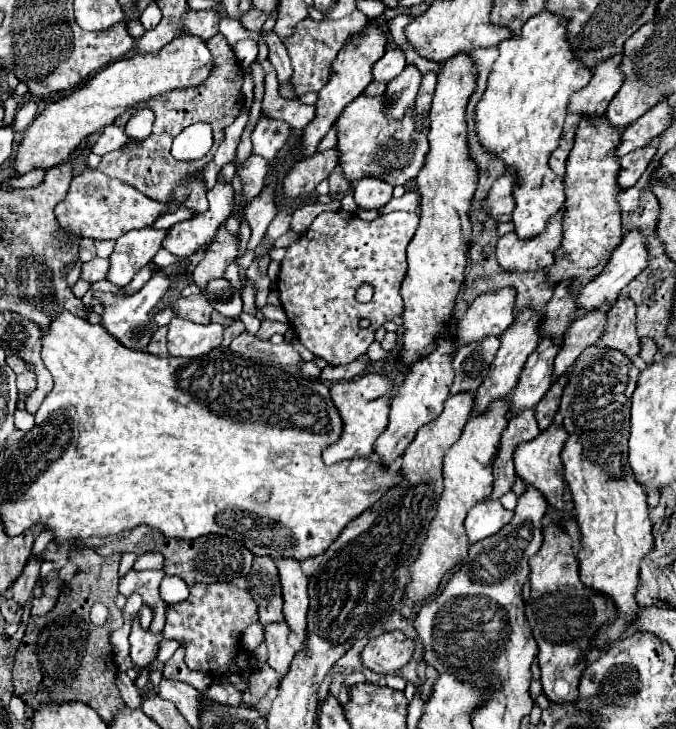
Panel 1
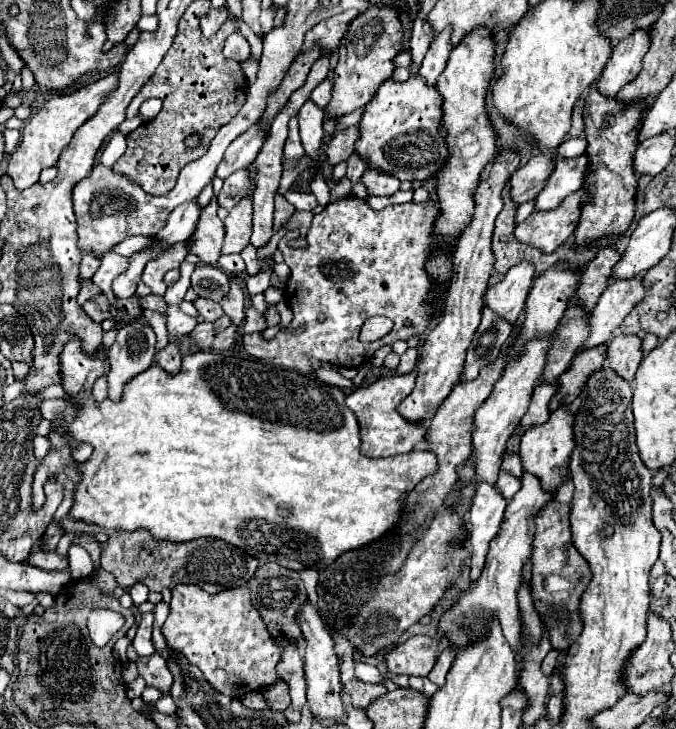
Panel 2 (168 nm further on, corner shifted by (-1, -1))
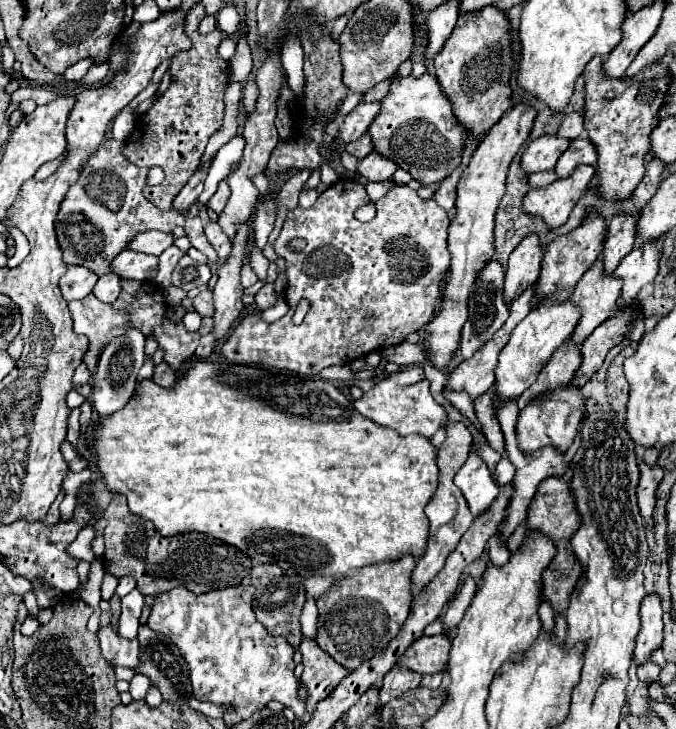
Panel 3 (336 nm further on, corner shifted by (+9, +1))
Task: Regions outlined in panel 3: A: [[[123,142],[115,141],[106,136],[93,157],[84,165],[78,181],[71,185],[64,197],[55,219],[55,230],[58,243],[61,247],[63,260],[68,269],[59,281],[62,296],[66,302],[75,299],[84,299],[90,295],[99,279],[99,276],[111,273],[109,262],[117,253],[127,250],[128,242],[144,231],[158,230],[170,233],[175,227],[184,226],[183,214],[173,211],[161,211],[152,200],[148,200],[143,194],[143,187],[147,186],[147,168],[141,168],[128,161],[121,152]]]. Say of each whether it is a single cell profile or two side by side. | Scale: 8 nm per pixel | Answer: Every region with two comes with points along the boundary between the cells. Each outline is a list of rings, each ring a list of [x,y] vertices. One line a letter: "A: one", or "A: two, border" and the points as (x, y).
A: two, border (69, 266), (71, 264), (80, 264), (90, 268), (99, 275)

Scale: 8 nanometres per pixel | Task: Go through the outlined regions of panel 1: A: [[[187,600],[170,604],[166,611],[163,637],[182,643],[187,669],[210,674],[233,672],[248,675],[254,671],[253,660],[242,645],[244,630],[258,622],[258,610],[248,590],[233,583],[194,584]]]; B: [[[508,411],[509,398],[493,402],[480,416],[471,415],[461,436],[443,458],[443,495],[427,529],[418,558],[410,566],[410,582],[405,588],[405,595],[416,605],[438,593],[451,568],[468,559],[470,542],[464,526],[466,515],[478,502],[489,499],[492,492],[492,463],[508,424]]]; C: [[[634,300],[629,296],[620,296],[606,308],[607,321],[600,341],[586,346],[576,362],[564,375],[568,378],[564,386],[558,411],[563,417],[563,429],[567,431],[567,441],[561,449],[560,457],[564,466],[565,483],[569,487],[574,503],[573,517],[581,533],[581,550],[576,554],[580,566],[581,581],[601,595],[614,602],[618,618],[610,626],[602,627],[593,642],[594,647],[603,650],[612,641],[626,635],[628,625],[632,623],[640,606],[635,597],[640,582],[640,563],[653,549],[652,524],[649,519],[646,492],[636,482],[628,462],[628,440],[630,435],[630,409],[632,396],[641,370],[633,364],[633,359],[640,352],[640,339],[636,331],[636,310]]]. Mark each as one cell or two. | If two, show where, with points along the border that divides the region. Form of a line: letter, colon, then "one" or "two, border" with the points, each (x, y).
A: one
B: one
C: two, border (602, 345), (618, 349), (632, 360)

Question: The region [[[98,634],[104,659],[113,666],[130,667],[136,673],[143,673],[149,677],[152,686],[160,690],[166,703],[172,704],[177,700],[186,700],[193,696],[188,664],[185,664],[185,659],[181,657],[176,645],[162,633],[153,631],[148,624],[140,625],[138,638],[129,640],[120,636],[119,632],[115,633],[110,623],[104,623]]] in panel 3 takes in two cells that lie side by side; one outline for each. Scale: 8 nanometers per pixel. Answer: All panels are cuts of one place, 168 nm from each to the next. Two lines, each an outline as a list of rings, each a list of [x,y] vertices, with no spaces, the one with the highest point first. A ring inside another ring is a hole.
[[[104,623],[99,629],[99,643],[104,659],[113,666],[139,668],[140,645],[137,639],[124,639],[119,632],[111,628],[110,623]]]
[[[148,624],[139,626],[137,641],[140,645],[142,663],[139,668],[133,669],[133,671],[149,677],[152,686],[160,690],[160,694],[164,697],[163,700],[166,703],[172,704],[177,700],[186,700],[188,697],[192,697],[188,664],[185,664],[185,659],[181,657],[180,650],[177,649],[176,645],[162,633],[150,629]]]

